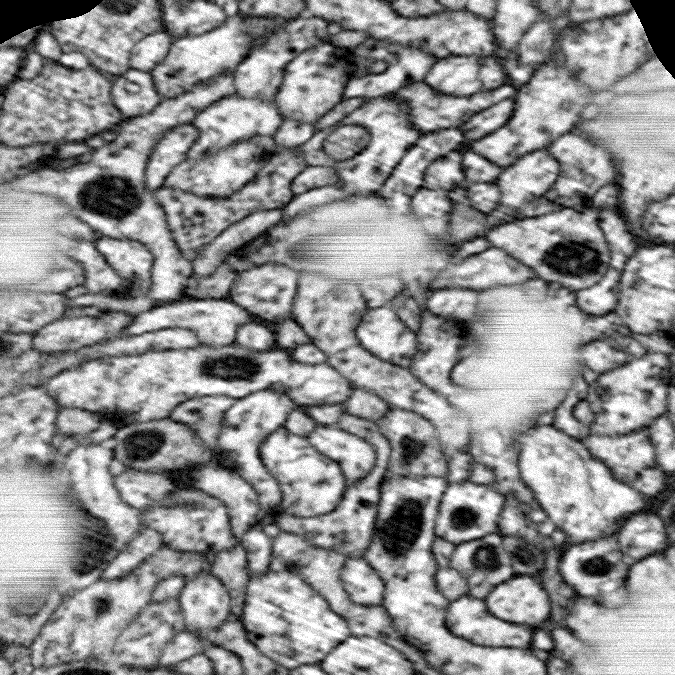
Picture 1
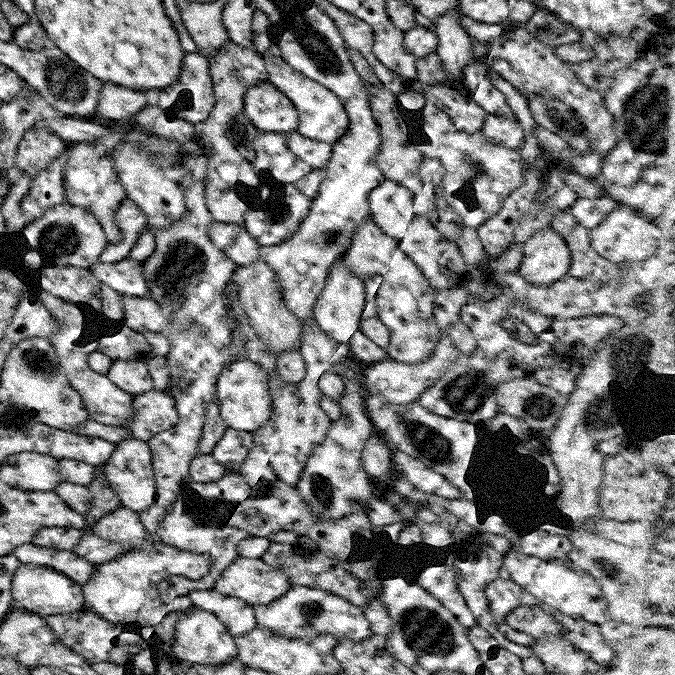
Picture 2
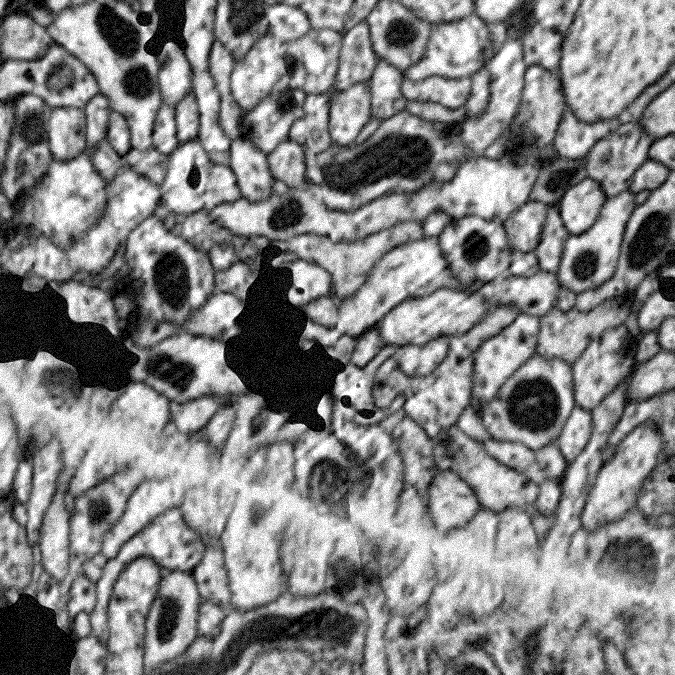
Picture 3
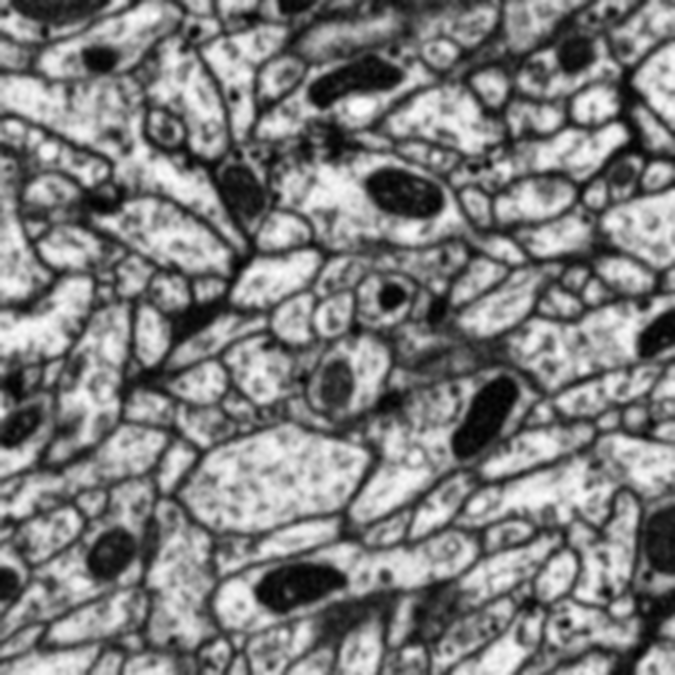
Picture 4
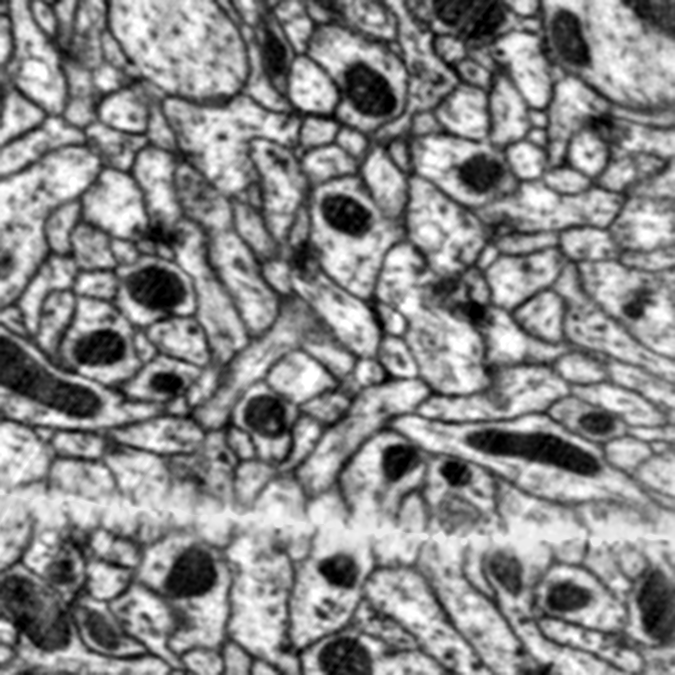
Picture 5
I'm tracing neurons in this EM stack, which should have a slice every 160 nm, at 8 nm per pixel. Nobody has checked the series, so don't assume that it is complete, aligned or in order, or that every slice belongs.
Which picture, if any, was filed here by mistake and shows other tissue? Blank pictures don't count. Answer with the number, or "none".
4

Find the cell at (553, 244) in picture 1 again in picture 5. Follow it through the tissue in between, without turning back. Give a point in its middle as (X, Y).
(57, 313)

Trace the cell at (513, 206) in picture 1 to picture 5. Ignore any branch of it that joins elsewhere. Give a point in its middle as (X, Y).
(14, 454)

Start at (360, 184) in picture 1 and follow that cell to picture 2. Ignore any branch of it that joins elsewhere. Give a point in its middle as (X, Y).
(124, 592)

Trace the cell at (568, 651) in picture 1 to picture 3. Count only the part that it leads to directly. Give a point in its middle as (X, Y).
(673, 151)

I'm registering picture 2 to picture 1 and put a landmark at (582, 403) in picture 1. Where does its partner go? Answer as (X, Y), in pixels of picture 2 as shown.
(114, 246)

